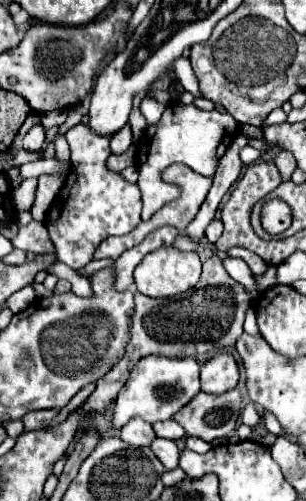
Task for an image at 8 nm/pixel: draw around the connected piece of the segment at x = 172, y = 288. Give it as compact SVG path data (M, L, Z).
M168 247L158 249L140 261L140 265L134 269L134 283L136 289L146 297L172 297L192 289L200 279L200 271L202 261L194 251L180 251L176 247Z

